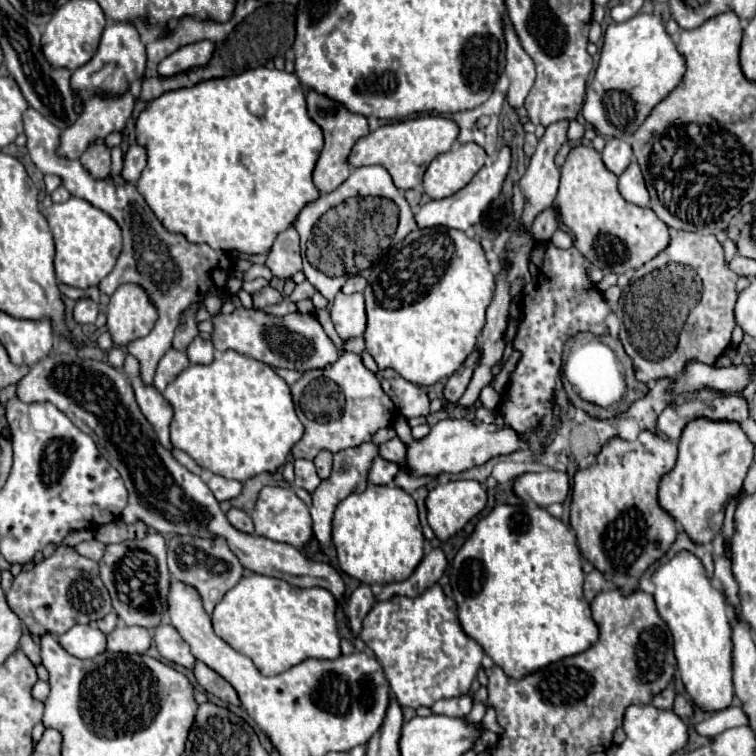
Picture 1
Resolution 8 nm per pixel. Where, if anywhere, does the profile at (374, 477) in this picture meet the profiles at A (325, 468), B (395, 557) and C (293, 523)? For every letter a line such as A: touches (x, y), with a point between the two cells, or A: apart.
A: apart
B: touches (380, 484)
C: apart

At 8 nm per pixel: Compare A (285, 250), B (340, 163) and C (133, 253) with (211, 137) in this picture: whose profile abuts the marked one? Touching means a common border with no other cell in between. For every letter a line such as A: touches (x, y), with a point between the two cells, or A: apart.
A: touches (277, 235)
B: touches (322, 146)
C: touches (174, 232)

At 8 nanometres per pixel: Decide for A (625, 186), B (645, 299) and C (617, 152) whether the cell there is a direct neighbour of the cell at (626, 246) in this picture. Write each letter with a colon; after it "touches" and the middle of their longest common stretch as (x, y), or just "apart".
A: touches (628, 200)
B: touches (654, 256)
C: touches (605, 166)

